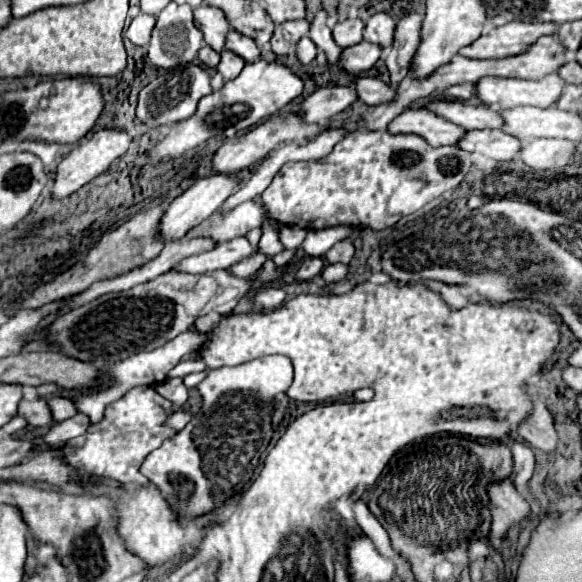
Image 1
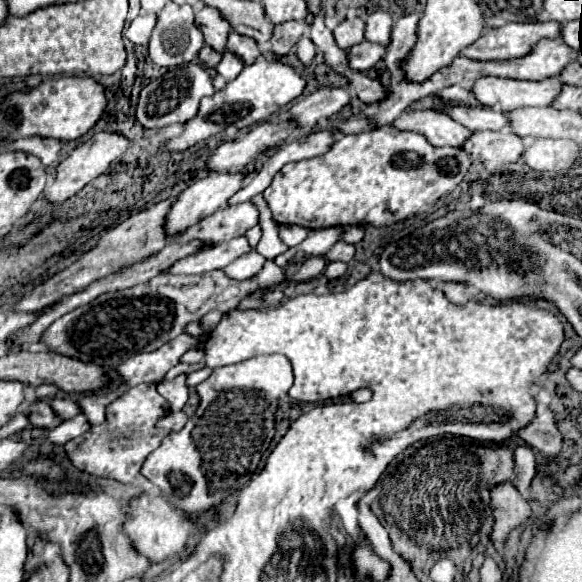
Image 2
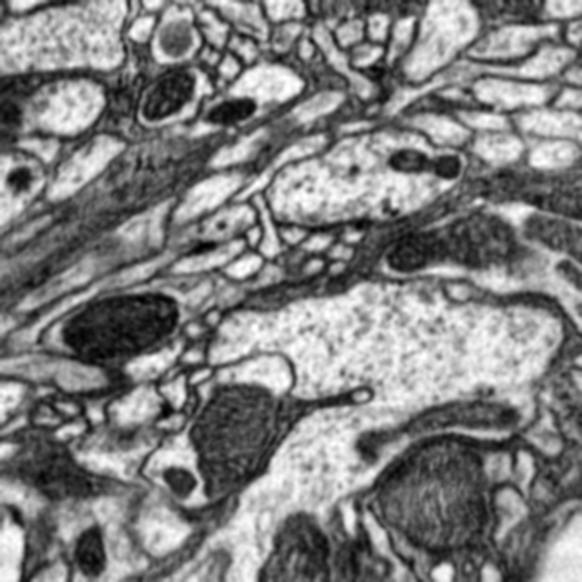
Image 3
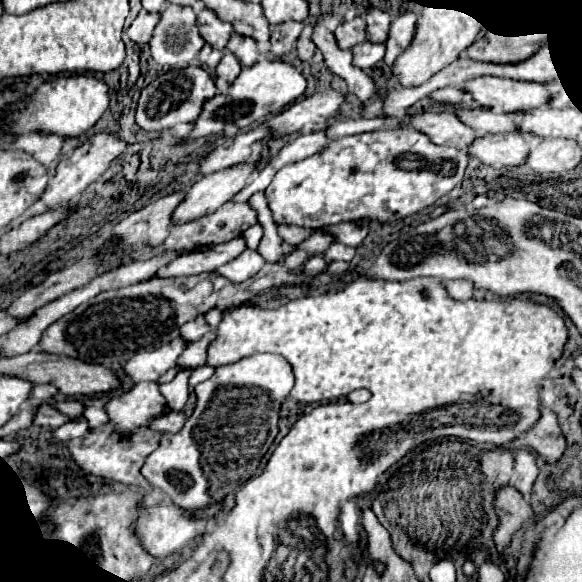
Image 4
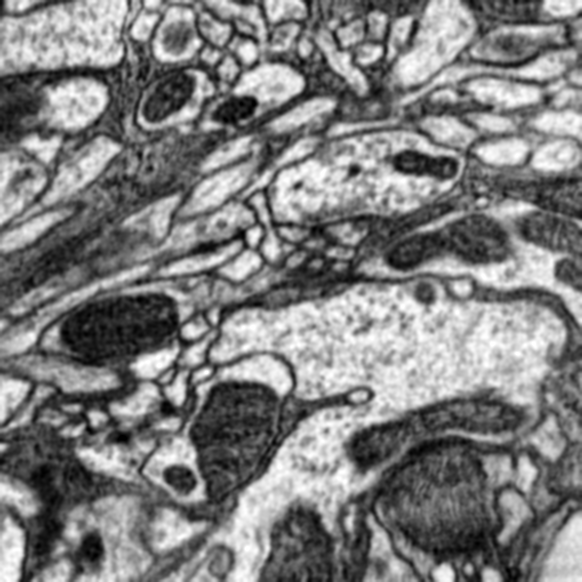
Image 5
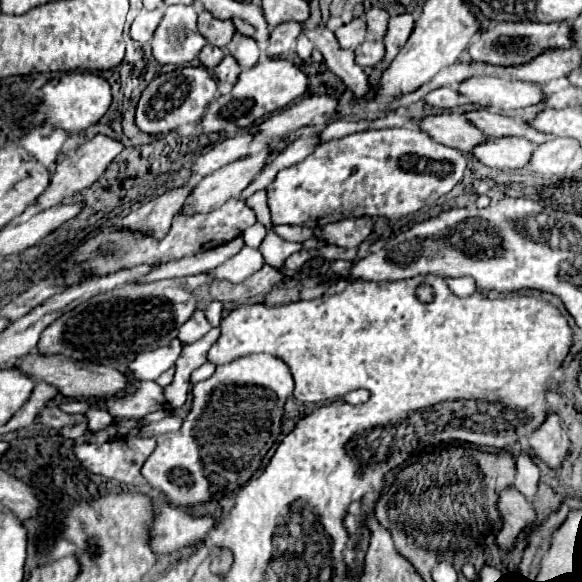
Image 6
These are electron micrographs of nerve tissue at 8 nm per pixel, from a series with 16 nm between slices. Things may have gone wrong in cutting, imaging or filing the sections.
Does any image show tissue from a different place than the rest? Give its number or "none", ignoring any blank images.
none

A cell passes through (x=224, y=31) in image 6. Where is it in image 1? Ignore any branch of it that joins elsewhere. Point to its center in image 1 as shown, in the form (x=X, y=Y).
(x=210, y=21)

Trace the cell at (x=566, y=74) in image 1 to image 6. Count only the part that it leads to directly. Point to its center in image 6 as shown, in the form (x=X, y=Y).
(x=581, y=78)

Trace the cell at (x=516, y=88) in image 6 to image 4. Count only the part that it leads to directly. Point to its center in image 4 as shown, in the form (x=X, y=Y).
(x=499, y=93)

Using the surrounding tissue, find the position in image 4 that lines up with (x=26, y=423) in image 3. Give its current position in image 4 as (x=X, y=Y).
(x=26, y=423)

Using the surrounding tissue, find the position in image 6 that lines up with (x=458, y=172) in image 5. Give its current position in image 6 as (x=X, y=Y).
(x=458, y=172)

